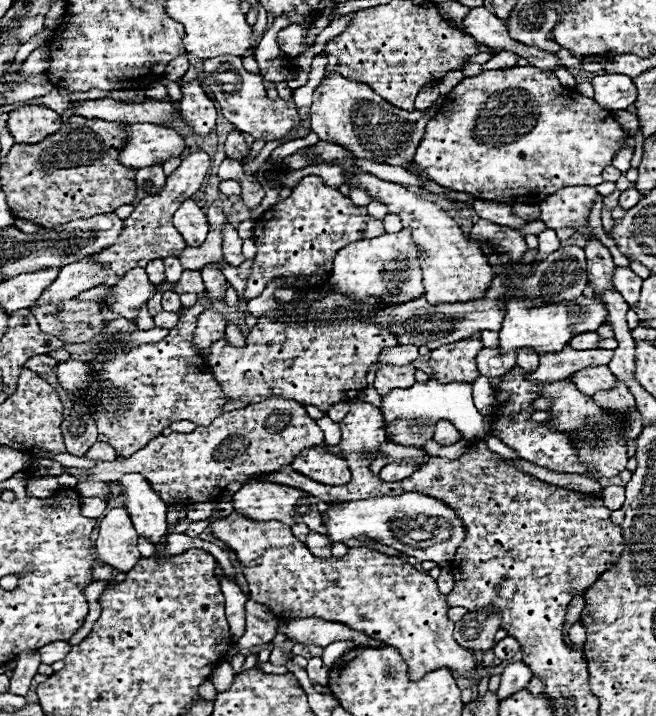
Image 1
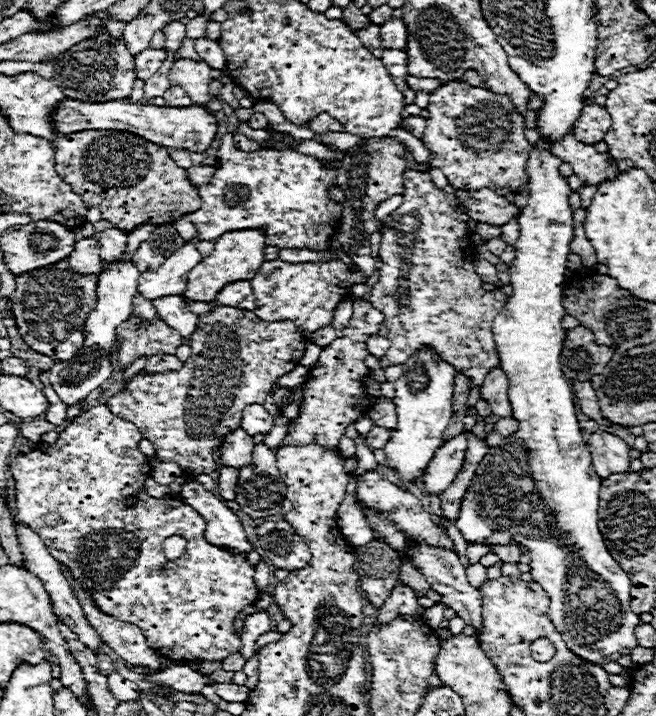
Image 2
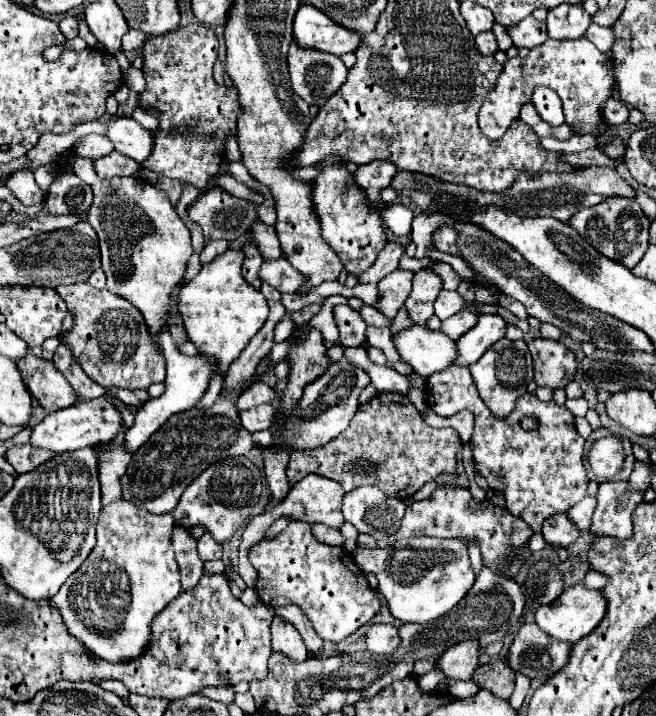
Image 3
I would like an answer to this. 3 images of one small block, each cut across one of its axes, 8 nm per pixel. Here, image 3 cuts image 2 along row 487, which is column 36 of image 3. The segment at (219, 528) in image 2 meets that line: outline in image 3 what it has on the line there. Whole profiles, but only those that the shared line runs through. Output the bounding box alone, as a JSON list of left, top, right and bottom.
[6,170,42,206]

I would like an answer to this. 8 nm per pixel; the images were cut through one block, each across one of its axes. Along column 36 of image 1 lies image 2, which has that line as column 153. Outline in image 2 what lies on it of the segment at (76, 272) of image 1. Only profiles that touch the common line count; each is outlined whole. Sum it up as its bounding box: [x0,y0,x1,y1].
[152,296,196,336]

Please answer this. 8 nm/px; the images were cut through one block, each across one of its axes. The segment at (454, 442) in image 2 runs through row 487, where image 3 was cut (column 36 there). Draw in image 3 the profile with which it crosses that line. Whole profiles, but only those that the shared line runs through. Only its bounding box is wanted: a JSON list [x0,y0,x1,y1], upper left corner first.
[30,394,122,454]

